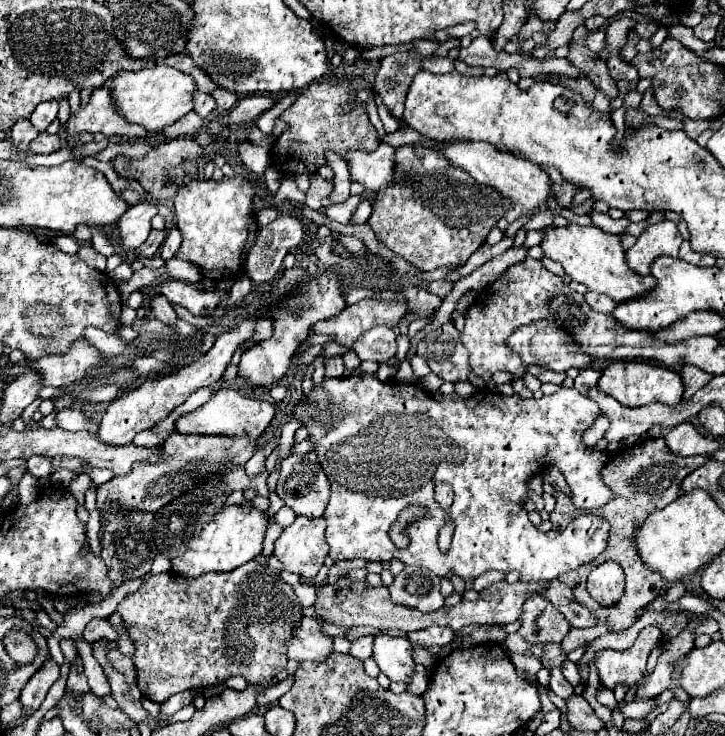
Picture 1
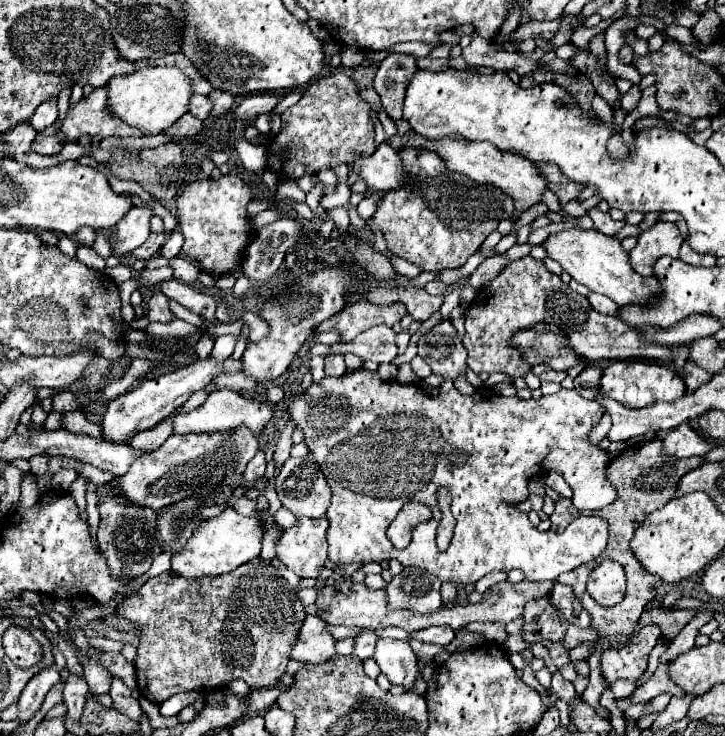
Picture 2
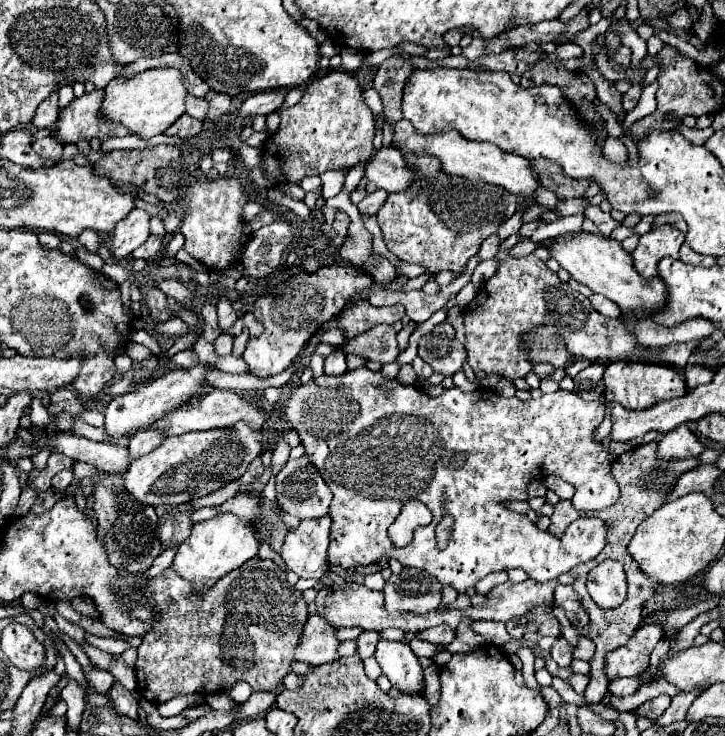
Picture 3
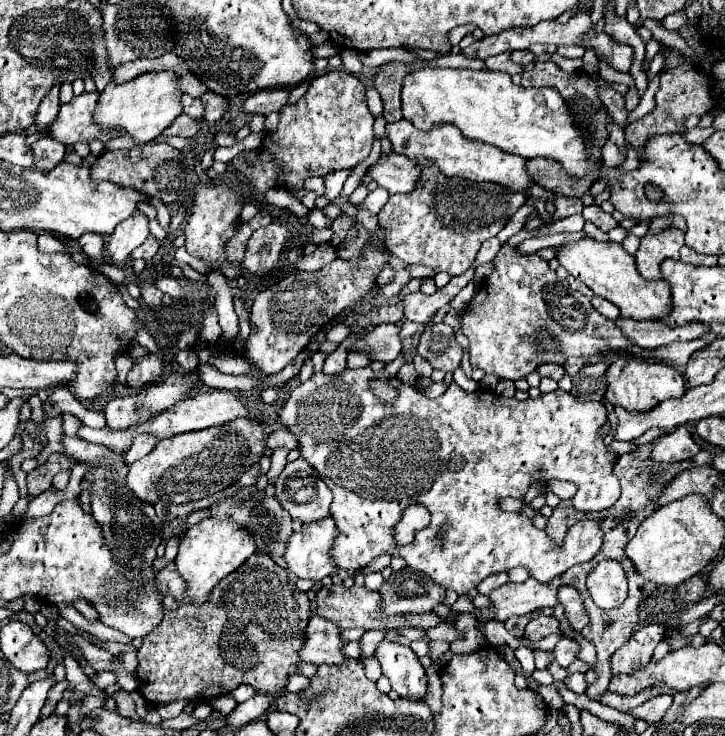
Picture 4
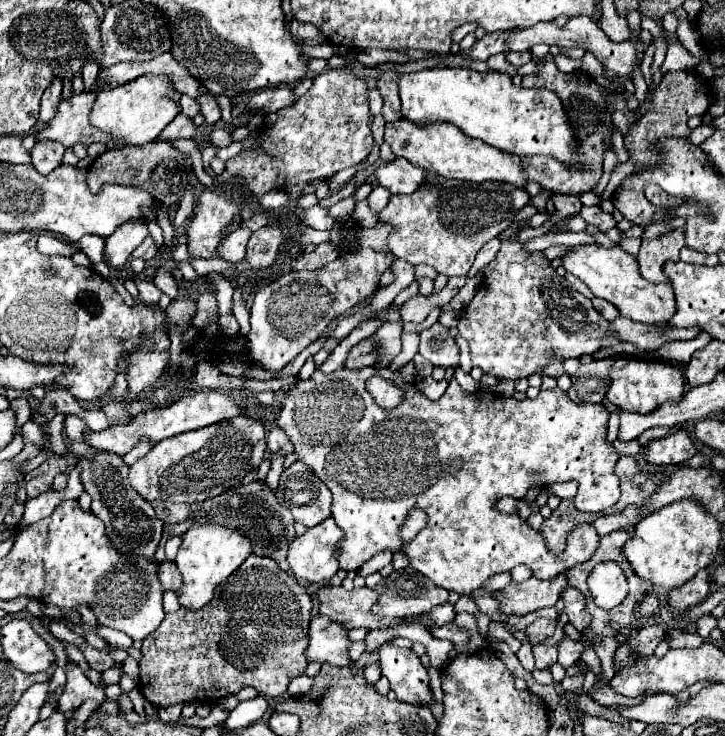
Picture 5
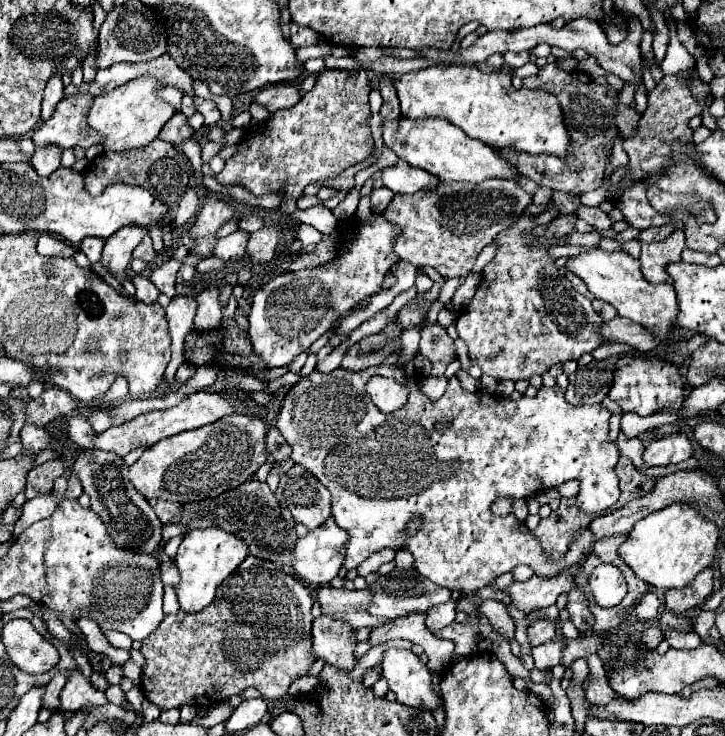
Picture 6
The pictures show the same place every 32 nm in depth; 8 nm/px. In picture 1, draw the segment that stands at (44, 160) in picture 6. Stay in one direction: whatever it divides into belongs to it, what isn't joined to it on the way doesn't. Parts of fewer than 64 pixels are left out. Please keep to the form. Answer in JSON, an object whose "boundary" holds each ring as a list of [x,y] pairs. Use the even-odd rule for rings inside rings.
{"boundary":[[[40,132],[36,140],[32,140],[32,144],[28,146],[28,154],[50,154],[50,152],[56,152],[60,148],[60,138],[58,136],[52,136],[52,134],[46,134],[46,132]]]}

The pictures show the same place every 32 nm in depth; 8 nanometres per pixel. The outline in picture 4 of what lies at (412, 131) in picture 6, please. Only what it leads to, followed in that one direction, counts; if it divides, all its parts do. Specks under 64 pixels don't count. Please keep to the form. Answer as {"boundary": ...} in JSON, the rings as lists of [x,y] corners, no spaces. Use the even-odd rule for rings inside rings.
{"boundary":[[[400,120],[386,126],[392,142],[392,150],[398,154],[404,154],[412,160],[424,160],[424,162],[436,162],[442,174],[446,176],[458,176],[472,182],[494,182],[504,188],[512,188],[512,192],[524,192],[530,196],[530,188],[534,186],[534,180],[528,174],[526,162],[522,156],[502,152],[500,148],[492,144],[484,144],[480,140],[468,140],[462,136],[460,130],[446,124],[442,128],[434,128],[430,132],[420,132],[414,128],[412,122]]]}

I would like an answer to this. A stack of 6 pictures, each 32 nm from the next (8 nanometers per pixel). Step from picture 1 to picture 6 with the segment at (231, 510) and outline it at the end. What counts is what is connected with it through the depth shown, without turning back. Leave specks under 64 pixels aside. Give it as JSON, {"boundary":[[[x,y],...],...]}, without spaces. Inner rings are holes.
{"boundary":[[[208,526],[208,528],[186,532],[174,560],[182,578],[176,588],[180,608],[186,612],[198,612],[204,606],[208,606],[222,580],[226,580],[240,566],[240,560],[246,560],[248,554],[250,554],[248,544],[244,544],[240,536],[232,532],[224,532],[222,528]]]}

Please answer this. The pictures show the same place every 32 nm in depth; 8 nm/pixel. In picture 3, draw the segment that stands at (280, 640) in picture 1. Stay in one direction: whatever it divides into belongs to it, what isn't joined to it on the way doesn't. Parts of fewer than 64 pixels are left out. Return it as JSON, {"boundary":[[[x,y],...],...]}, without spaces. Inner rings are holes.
{"boundary":[[[258,556],[222,576],[210,588],[204,588],[202,594],[194,594],[192,584],[172,568],[168,568],[166,574],[152,578],[142,588],[142,594],[148,598],[150,606],[136,602],[128,614],[136,620],[152,620],[158,616],[158,620],[152,622],[152,628],[142,636],[136,660],[138,692],[152,704],[162,704],[178,694],[208,694],[210,690],[224,692],[238,680],[248,682],[254,690],[280,688],[282,678],[288,674],[290,662],[294,660],[294,648],[298,646],[302,626],[308,618],[306,604],[300,592],[288,584],[284,570],[272,560],[262,560]]]}

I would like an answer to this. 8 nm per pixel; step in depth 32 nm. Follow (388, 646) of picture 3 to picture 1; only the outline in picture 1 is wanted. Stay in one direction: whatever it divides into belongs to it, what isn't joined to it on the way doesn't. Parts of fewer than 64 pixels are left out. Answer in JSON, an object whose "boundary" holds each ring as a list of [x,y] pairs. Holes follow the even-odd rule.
{"boundary":[[[376,634],[372,658],[390,680],[410,682],[410,676],[414,672],[414,660],[412,644],[406,638]]]}

